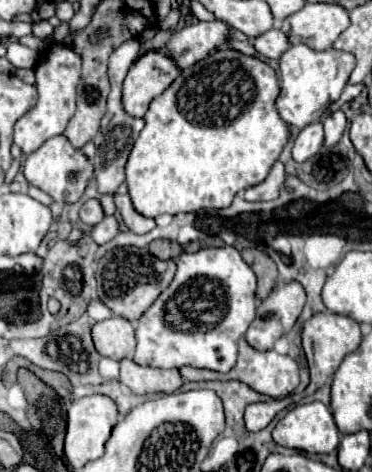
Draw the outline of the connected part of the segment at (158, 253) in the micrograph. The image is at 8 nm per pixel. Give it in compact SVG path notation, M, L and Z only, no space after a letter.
M157 239L149 245L149 251L159 259L175 259L183 251L183 247L179 243L173 243L173 241Z

